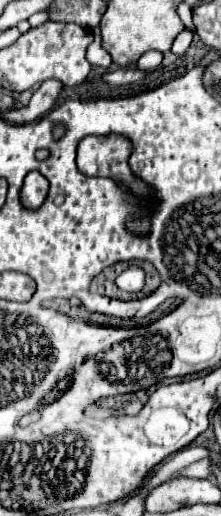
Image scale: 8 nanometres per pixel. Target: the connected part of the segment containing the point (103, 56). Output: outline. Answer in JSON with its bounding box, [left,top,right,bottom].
[87,25,113,68]

